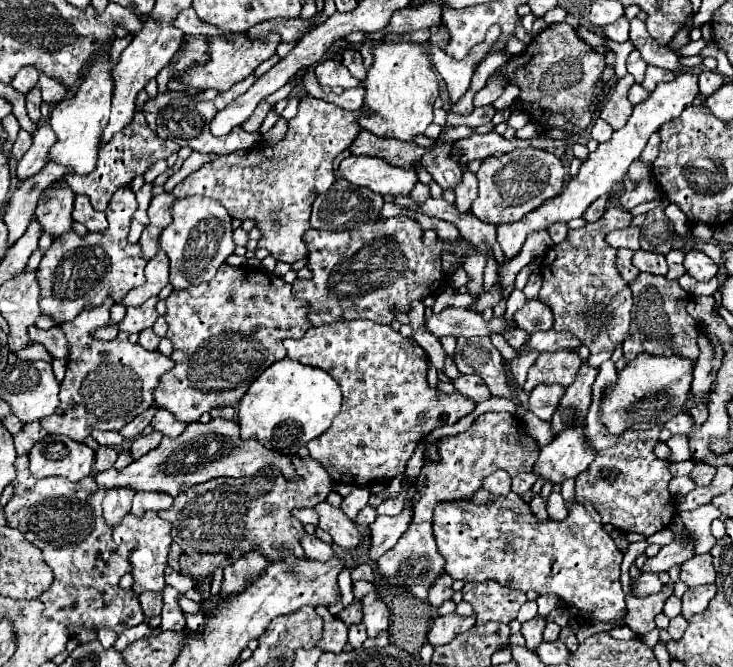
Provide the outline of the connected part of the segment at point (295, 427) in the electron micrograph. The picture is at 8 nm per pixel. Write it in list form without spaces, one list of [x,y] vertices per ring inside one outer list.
[[[284,358],[264,370],[240,400],[240,438],[256,438],[268,450],[278,454],[296,454],[302,446],[330,428],[332,418],[340,412],[340,404],[340,386],[336,386],[336,380],[330,374],[324,374],[320,368],[310,368],[296,360]]]

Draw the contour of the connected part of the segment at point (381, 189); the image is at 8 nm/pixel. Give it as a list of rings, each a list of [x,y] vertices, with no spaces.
[[[354,156],[342,160],[338,176],[346,178],[348,182],[370,188],[376,194],[392,194],[392,196],[406,196],[418,182],[418,174],[414,168],[398,168],[390,166],[382,158],[372,156]]]

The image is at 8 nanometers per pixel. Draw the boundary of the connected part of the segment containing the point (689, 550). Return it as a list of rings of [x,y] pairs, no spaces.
[[[688,536],[686,546],[682,542],[670,542],[668,546],[662,546],[662,550],[654,558],[646,560],[642,566],[642,572],[656,572],[656,574],[666,572],[672,566],[682,564],[692,556],[694,556],[694,540],[692,540],[692,536]]]

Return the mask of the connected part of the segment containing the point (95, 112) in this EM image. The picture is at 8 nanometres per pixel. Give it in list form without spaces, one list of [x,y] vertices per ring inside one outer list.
[[[106,50],[98,52],[92,58],[82,80],[84,82],[80,84],[74,98],[58,102],[50,114],[50,126],[56,132],[58,142],[52,146],[48,160],[70,166],[74,174],[88,174],[94,170],[100,148],[100,134],[108,124],[108,106],[110,106],[110,92],[114,88],[114,78],[112,78],[112,60]]]

